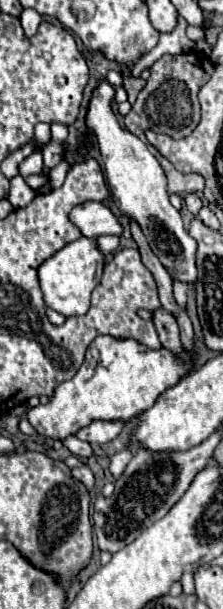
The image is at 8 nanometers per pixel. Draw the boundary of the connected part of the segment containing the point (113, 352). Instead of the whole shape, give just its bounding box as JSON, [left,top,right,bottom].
[28,335,194,441]

